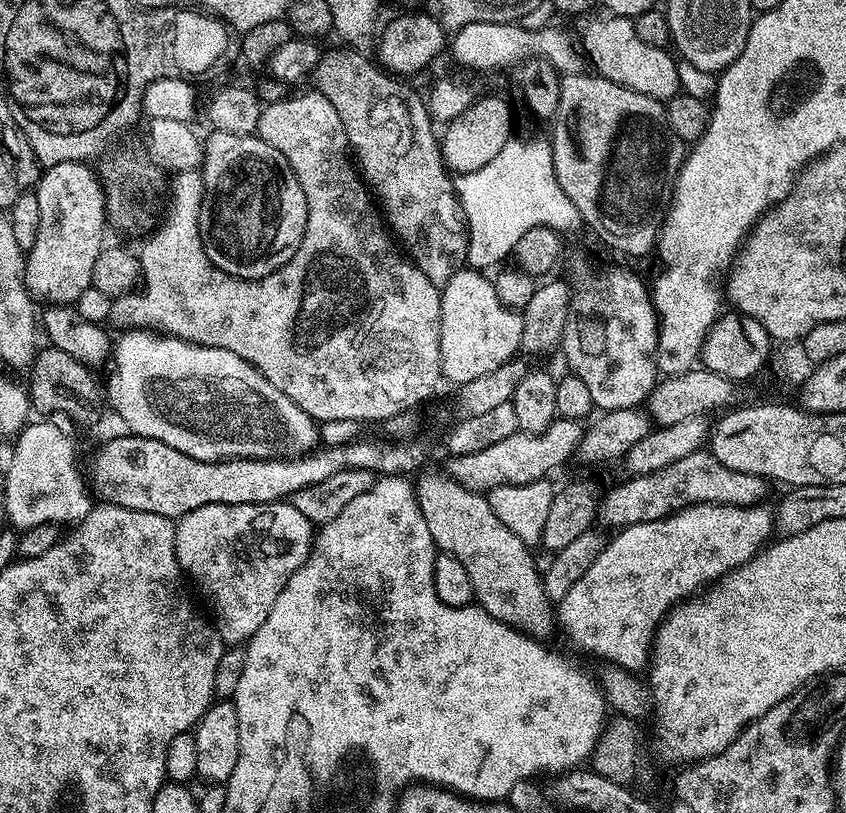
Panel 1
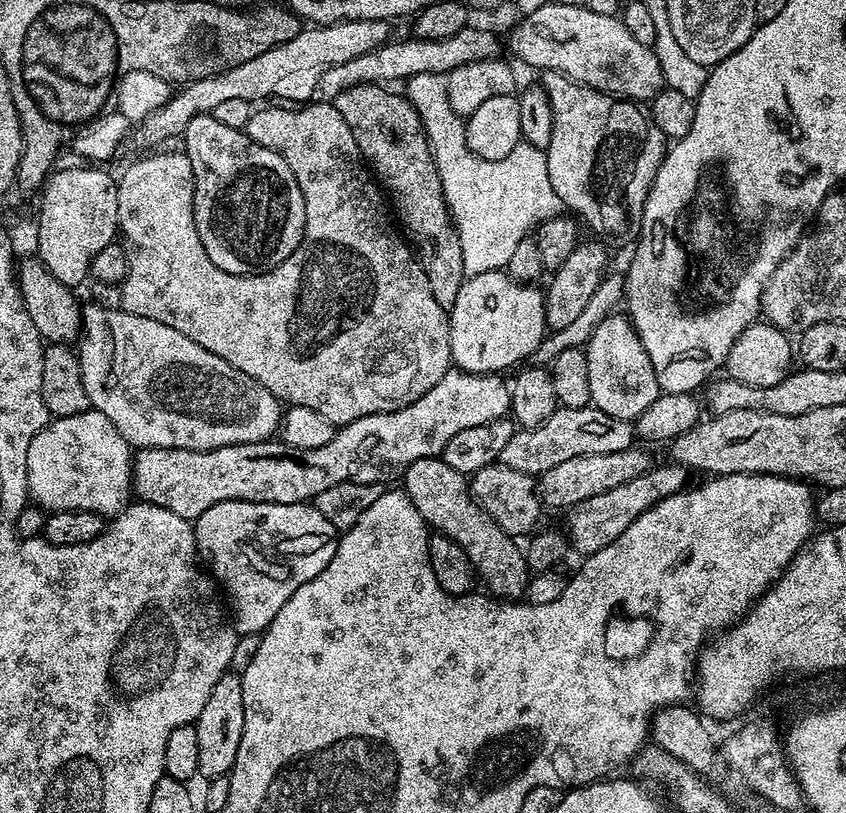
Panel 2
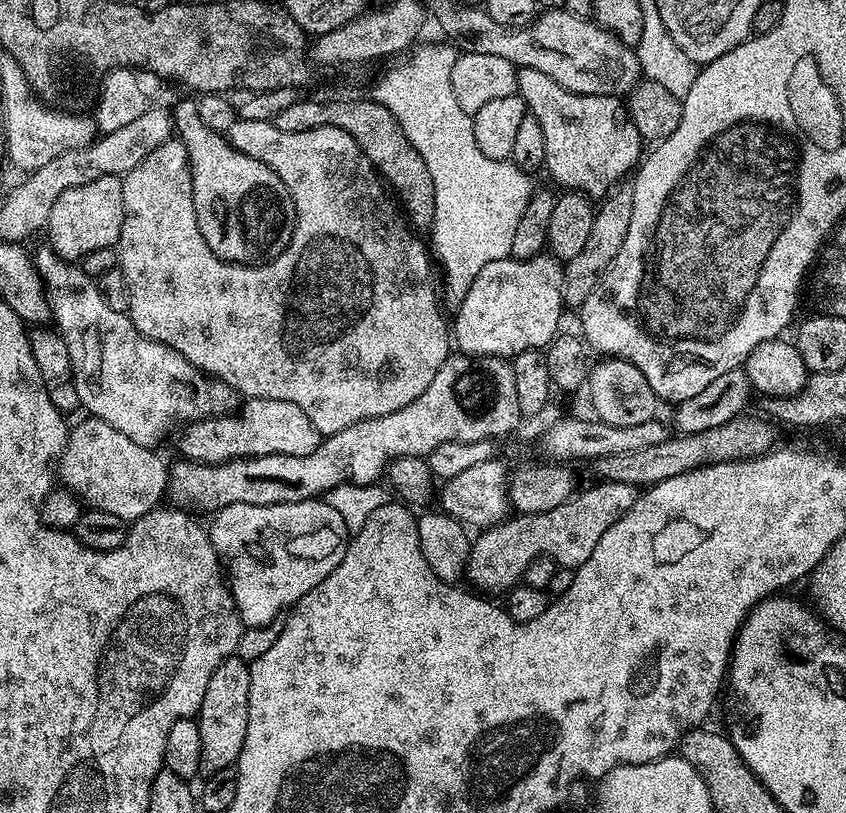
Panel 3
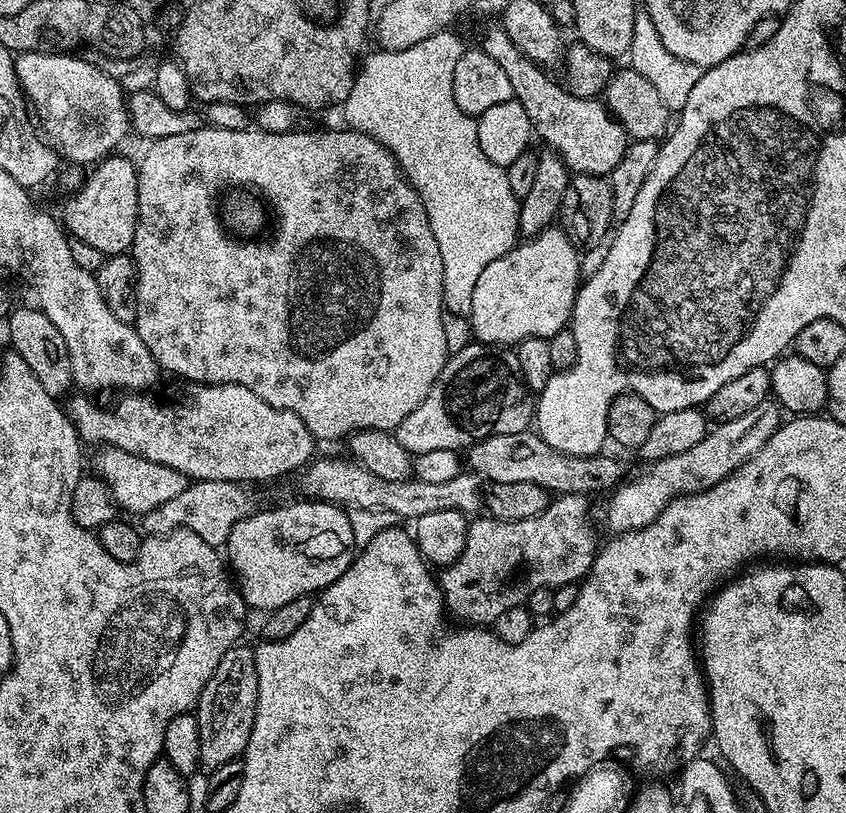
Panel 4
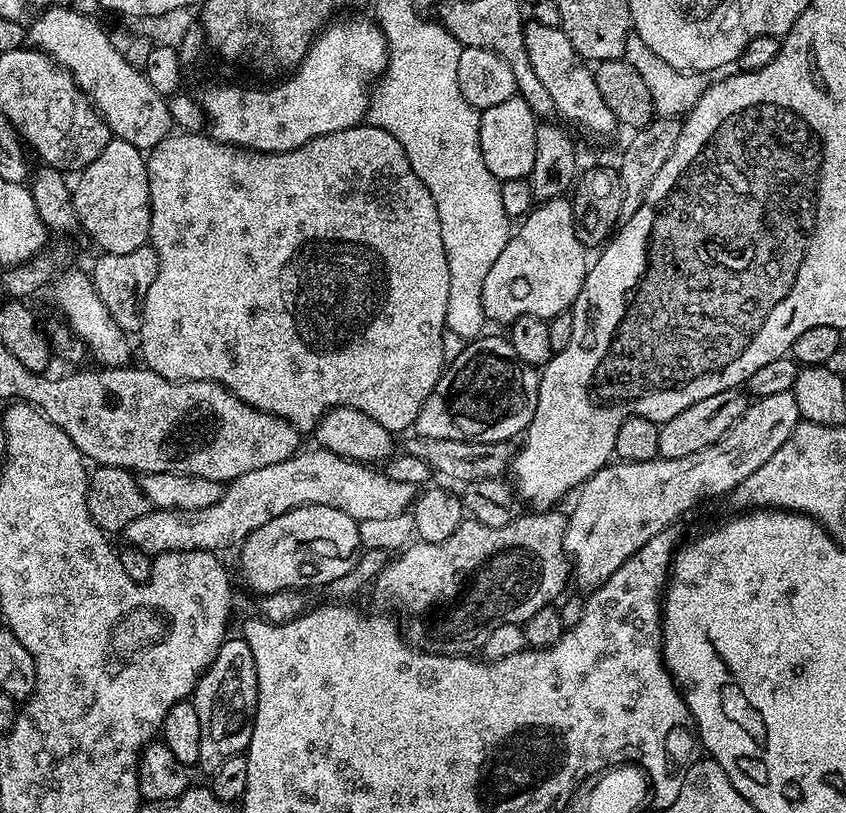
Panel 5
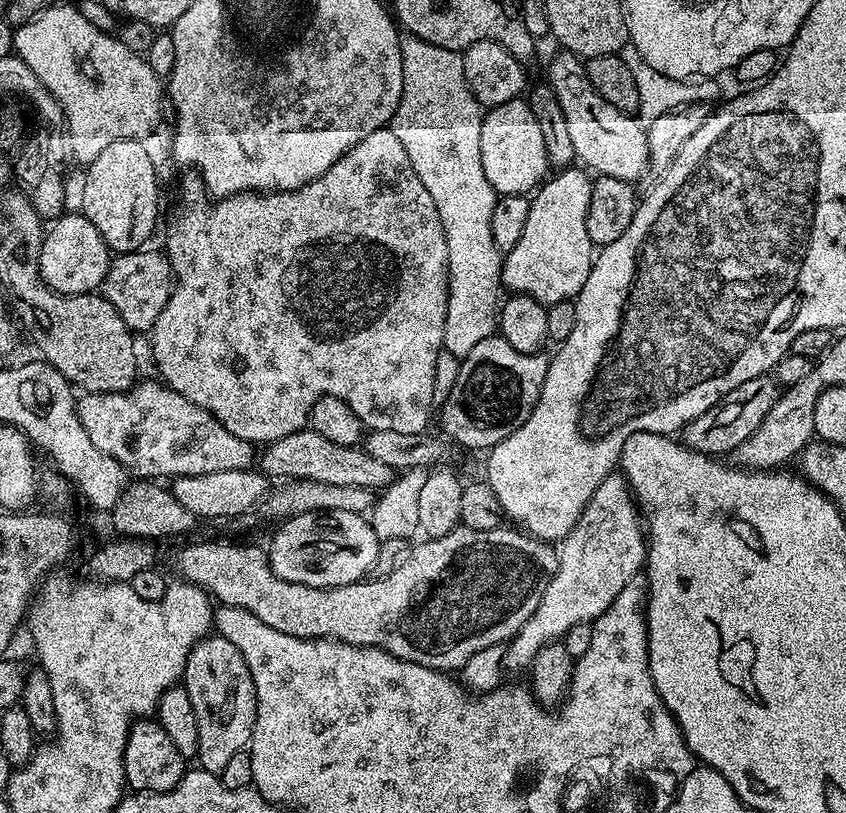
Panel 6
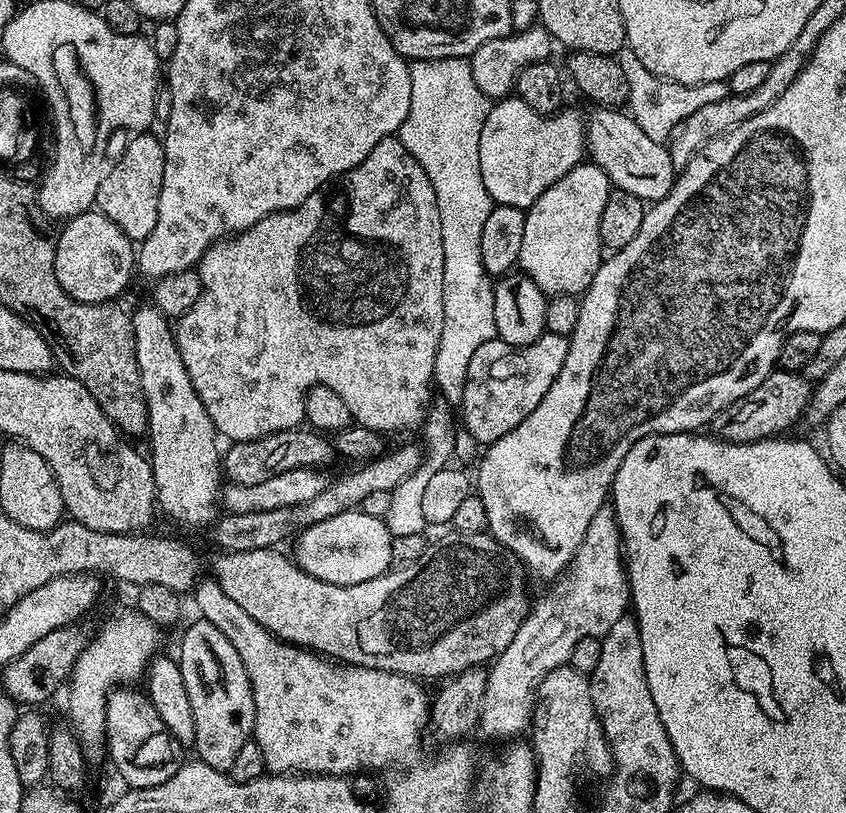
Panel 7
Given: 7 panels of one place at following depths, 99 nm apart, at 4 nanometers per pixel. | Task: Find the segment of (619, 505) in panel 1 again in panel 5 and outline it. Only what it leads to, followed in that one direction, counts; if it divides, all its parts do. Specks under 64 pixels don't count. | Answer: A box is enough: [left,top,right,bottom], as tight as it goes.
[376,510,570,656]

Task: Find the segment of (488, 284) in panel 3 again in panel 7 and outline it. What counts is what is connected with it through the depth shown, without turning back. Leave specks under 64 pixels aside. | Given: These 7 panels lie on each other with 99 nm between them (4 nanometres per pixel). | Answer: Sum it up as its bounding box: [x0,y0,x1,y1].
[519,163,610,297]

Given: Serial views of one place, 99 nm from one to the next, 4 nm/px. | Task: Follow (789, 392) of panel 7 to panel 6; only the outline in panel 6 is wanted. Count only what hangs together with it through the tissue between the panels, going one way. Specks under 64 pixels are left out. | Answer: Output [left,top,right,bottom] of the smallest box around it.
[683,374,781,458]

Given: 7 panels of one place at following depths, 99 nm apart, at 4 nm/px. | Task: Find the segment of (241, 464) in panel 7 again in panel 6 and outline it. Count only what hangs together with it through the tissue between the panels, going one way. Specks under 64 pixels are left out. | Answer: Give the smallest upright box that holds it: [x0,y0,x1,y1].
[258,427,397,490]

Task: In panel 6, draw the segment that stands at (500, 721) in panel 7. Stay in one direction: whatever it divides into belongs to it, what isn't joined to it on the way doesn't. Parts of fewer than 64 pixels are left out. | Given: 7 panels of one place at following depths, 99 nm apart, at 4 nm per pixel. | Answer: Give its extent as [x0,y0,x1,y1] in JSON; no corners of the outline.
[504,475,646,669]

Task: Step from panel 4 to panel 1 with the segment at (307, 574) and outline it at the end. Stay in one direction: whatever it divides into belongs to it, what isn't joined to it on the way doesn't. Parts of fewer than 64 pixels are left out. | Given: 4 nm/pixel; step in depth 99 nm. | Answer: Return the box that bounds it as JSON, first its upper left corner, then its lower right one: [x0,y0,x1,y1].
[175,502,314,646]

